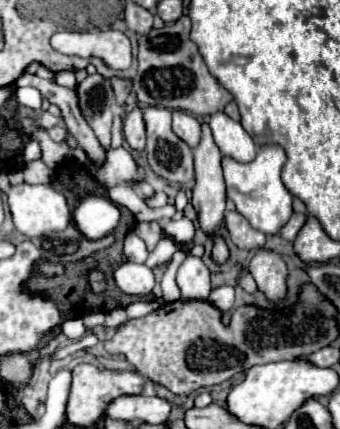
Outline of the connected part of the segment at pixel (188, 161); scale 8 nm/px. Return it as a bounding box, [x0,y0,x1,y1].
[144,107,194,183]

